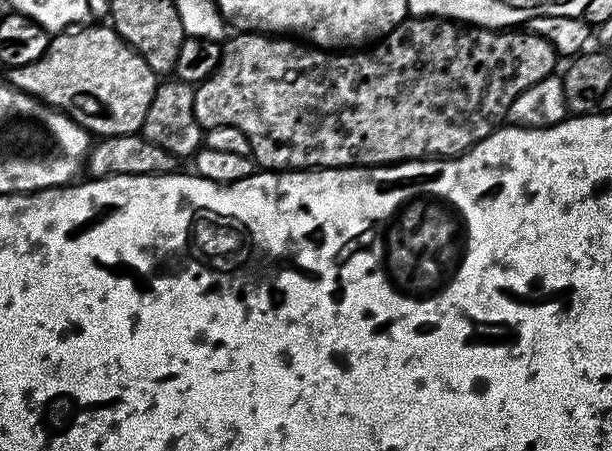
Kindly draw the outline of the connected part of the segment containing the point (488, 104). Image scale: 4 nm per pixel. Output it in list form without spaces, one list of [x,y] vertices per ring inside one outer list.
[[[411,16],[400,22],[393,33],[388,33],[381,38],[377,46],[378,53],[372,54],[371,57],[362,53],[366,51],[323,51],[318,47],[297,45],[294,42],[297,40],[294,39],[275,39],[273,36],[263,35],[257,31],[242,31],[237,35],[239,37],[232,38],[230,42],[227,40],[222,45],[222,58],[218,69],[210,77],[216,83],[220,83],[220,93],[228,93],[228,103],[234,103],[234,123],[236,127],[240,127],[240,131],[244,131],[244,135],[248,135],[250,152],[255,162],[266,171],[381,167],[400,161],[417,161],[425,157],[430,159],[457,157],[499,128],[505,122],[502,120],[507,120],[512,103],[516,103],[520,91],[528,91],[532,83],[540,83],[540,79],[551,76],[555,72],[554,64],[559,64],[560,61],[558,52],[552,47],[552,43],[548,43],[548,39],[540,39],[540,35],[528,33],[525,28],[471,27],[465,23],[455,23],[445,17]]]

